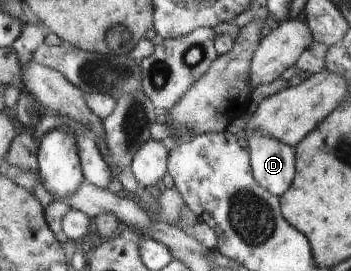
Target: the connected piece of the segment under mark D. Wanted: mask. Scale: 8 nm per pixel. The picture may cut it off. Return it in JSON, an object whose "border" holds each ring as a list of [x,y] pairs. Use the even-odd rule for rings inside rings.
{"border":[[[261,132],[251,134],[246,140],[254,180],[271,196],[281,197],[294,183],[296,170],[294,149]]]}

